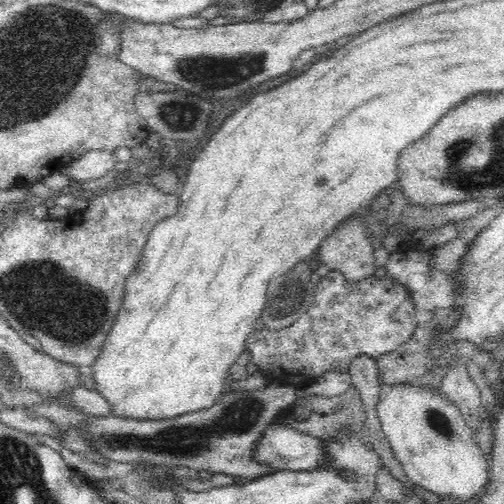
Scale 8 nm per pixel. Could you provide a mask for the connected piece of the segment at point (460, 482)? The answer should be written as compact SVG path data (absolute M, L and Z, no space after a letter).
M411 382L383 387L384 392L380 394L380 400L376 406L378 421L382 425L382 431L388 437L388 444L394 456L403 465L404 473L410 482L440 498L452 497L458 501L478 500L489 485L490 456L482 453L482 449L474 441L474 431L467 426L460 409L450 402L443 392L434 387L411 384Z

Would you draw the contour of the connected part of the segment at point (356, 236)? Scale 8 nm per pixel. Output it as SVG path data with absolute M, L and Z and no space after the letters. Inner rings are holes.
M355 213L340 223L334 232L323 240L319 246L320 263L324 263L330 271L338 271L350 284L362 282L375 274L375 249L367 235L367 226L361 220L362 213Z

